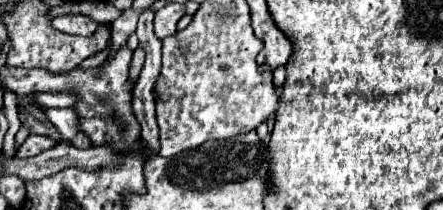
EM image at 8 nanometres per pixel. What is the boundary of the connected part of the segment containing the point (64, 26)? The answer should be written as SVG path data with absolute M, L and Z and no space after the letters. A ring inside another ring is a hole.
M58 16L52 18L52 28L64 32L64 34L76 34L76 36L90 36L98 30L98 22L88 16Z

